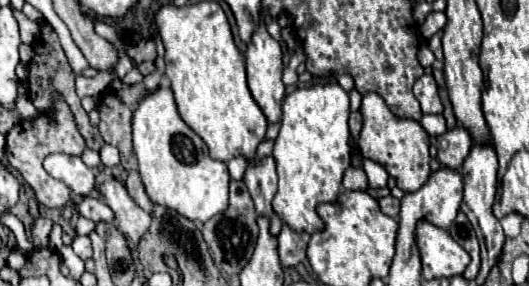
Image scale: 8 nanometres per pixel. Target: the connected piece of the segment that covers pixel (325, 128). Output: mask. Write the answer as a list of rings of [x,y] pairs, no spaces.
[[[338,82],[298,88],[286,94],[282,102],[280,132],[272,150],[278,172],[278,192],[272,200],[272,208],[284,224],[298,232],[312,234],[320,230],[324,224],[316,214],[316,206],[336,202],[340,194],[344,170],[350,166],[348,114],[348,92]]]

